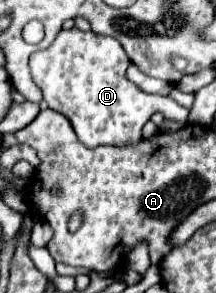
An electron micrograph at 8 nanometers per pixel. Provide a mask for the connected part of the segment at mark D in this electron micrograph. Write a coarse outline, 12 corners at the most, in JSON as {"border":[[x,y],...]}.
{"border":[[61,29],[29,59],[47,105],[85,147],[139,141],[155,111],[117,39]]}

